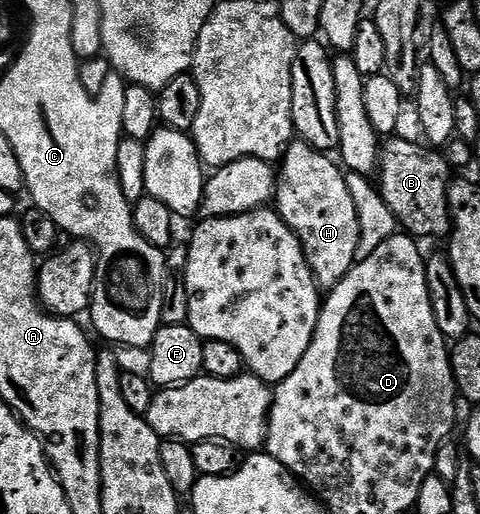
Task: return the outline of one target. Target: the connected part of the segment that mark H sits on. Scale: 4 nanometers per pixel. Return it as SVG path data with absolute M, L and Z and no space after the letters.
M298 138L292 139L277 168L277 183L273 197L274 211L278 212L279 217L295 233L300 247L303 248L303 257L307 260L307 266L315 276L316 284L323 290L330 290L341 283L345 274L357 262L355 255L359 241L359 219L357 206L353 206L353 194L349 194L344 169L331 159L330 155L317 151L313 145Z

